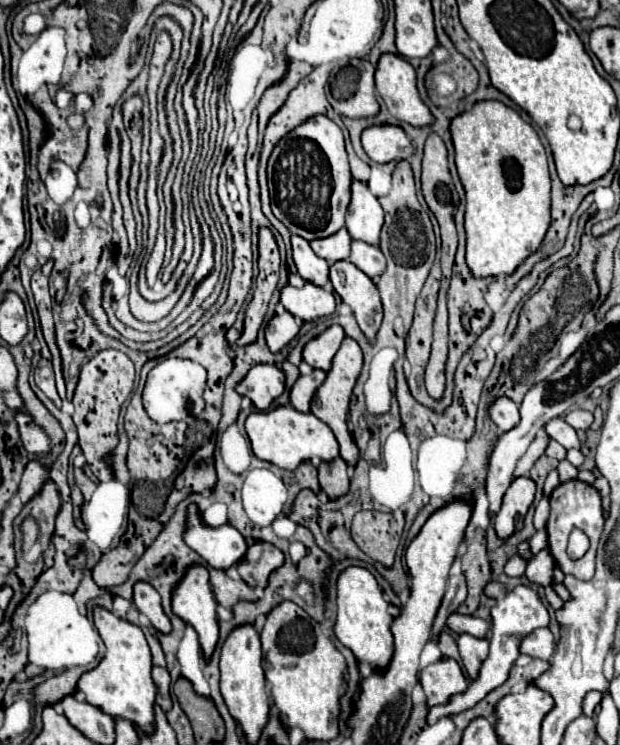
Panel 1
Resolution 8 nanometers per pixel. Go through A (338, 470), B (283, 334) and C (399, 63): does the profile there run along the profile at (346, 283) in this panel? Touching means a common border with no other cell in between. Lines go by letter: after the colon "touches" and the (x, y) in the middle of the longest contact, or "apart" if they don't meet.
A: apart
B: apart
C: apart

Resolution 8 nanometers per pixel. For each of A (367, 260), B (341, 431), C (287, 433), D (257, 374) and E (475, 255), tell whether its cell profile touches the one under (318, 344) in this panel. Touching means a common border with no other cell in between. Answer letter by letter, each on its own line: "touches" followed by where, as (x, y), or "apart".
A: apart
B: touches (334, 354)
C: apart
D: apart
E: apart

